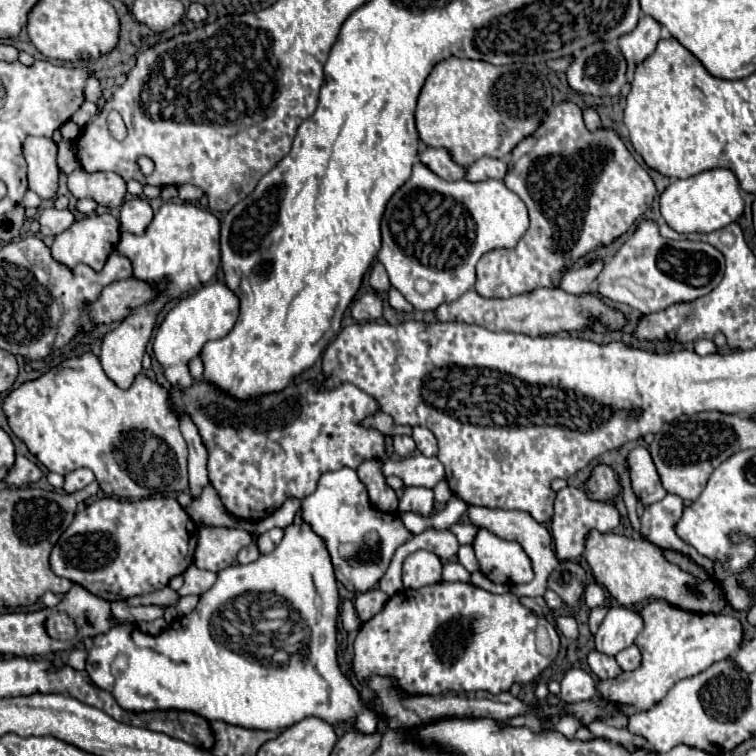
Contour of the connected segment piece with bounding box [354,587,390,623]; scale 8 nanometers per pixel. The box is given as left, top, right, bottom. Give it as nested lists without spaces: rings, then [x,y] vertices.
[[[378,587],[376,589],[370,589],[370,591],[364,591],[364,593],[356,593],[356,599],[354,599],[354,607],[358,611],[358,617],[360,621],[368,621],[370,617],[374,617],[378,611],[382,611],[384,603],[388,601],[390,597],[380,591]]]

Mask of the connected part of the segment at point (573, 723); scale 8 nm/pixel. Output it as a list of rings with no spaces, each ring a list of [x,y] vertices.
[[[560,715],[556,725],[554,725],[554,729],[560,731],[562,735],[566,735],[566,737],[572,737],[580,727],[582,727],[582,721],[574,715]]]

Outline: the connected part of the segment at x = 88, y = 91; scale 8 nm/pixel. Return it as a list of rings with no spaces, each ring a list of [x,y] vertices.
[[[93,77],[88,79],[84,93],[87,101],[96,103],[102,97],[99,80]]]

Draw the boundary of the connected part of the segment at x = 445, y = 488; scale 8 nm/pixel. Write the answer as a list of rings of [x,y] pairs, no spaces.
[[[440,481],[440,483],[434,487],[434,499],[436,499],[438,503],[446,503],[450,497],[452,497],[452,491],[450,491],[448,483],[446,481]]]

